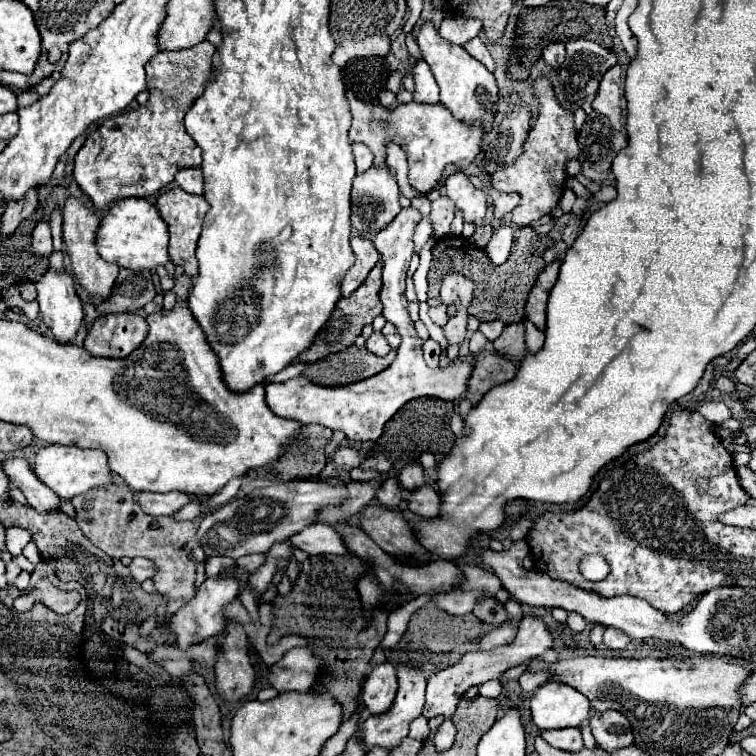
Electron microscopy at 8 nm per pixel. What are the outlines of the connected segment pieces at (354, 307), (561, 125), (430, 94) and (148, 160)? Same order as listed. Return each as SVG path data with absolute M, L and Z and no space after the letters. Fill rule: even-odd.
M381 262L371 270L371 274L365 278L365 282L351 296L339 298L331 318L327 320L323 330L319 330L319 334L315 336L315 342L303 354L299 354L299 358L295 362L317 362L333 352L341 352L341 350L349 348L355 342L355 338L361 334L363 326L371 324L373 318L383 312L383 306L379 300L379 288L381 288Z
M539 78L533 92L539 98L539 116L523 144L523 154L511 166L505 166L491 176L493 186L499 192L517 192L521 196L521 202L513 210L513 222L517 226L529 226L531 222L549 216L549 210L559 204L559 198L563 194L563 186L567 180L565 162L577 158L579 154L577 132L573 130L573 114L557 104L551 82L547 78Z
M417 60L417 64L411 68L411 72L413 72L413 80L415 80L413 100L419 104L439 102L439 86L437 86L427 62Z
M199 42L193 48L177 50L177 52L159 52L151 62L147 62L147 84L151 84L151 98L147 104L139 106L137 110L113 116L105 120L81 146L81 150L75 156L75 170L73 176L81 190L93 200L97 208L105 208L109 202L117 198L127 196L151 196L165 188L169 182L173 182L175 174L183 168L193 168L201 164L201 150L193 142L193 138L185 132L183 116L193 106L193 102L203 94L207 78L211 74L211 56L215 52L215 46L211 42Z

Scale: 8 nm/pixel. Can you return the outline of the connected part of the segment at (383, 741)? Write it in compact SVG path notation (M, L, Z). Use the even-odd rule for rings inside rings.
M395 664L397 668L397 674L399 674L399 692L397 692L397 698L393 702L393 706L385 712L385 714L379 714L379 716L369 716L363 726L359 728L359 734L355 732L355 736L361 738L363 746L365 746L365 752L369 752L371 748L375 746L381 746L385 750L393 750L401 744L401 740L409 734L409 724L421 716L421 710L425 706L425 678L423 678L423 672L411 668L411 666L403 666L403 664Z

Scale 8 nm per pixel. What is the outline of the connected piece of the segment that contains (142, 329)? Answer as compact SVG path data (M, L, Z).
M109 314L99 318L85 338L85 350L93 356L125 358L147 336L147 322L137 314Z

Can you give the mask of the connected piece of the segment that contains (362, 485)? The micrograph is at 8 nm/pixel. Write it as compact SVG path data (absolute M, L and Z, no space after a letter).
M373 478L373 480L351 480L347 484L349 490L349 498L345 500L343 506L335 508L325 508L319 516L319 522L327 524L327 522L341 522L341 520L349 520L353 514L357 514L359 510L363 510L363 506L367 506L373 498L377 488L381 486L381 478Z

